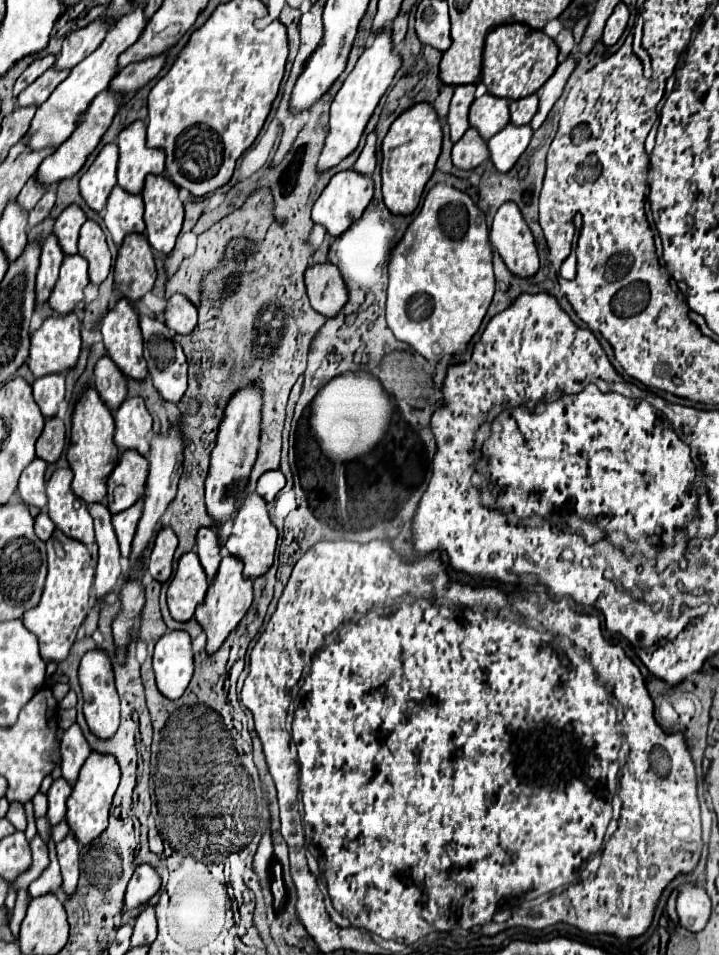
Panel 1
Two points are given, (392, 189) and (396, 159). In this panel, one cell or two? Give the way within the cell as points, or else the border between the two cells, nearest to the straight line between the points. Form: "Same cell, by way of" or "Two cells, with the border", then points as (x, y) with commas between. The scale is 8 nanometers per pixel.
Same cell, by way of (396, 174)

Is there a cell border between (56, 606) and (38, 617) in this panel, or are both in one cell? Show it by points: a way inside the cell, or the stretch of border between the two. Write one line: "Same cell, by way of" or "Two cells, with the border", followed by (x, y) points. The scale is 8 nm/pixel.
Same cell, by way of (45, 606)

